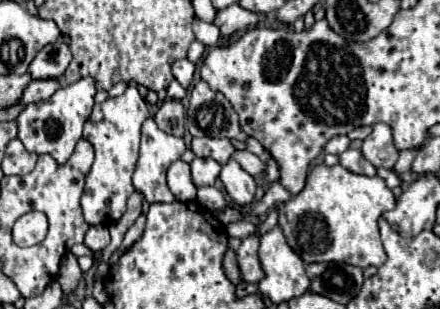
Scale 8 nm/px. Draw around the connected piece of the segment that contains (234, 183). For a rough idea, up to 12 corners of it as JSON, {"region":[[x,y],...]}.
{"region":[[233,157],[219,179],[237,207],[253,203],[255,179]]}

